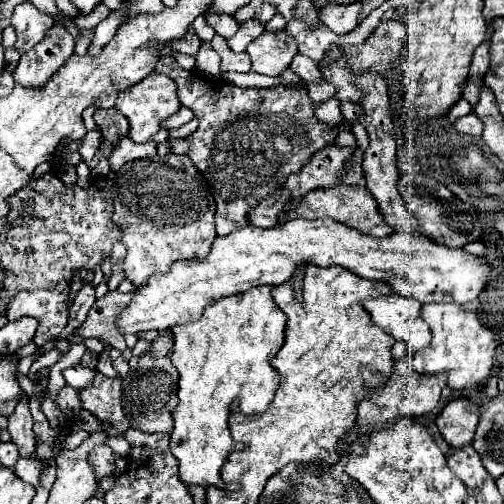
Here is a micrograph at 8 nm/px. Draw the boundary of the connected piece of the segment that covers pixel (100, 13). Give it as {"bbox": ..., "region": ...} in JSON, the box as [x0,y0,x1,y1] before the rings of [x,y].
{"bbox":[73,3,110,29],"region":[[[101,3],[91,14],[74,18],[73,22],[79,29],[93,29],[108,16],[109,12],[110,9]]]}

